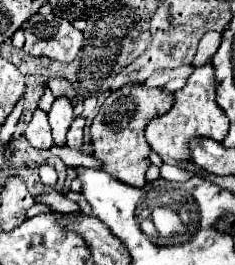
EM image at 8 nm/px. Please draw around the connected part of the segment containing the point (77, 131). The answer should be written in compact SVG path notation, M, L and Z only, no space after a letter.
M75 117L69 131L67 131L67 145L73 149L81 149L83 143L83 127L85 127L85 117Z

